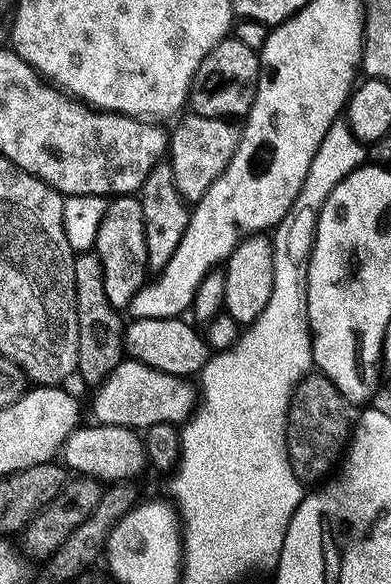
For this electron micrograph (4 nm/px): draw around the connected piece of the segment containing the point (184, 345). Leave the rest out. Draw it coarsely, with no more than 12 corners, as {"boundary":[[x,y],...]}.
{"boundary":[[182,317],[133,318],[125,356],[190,379],[212,350]]}

